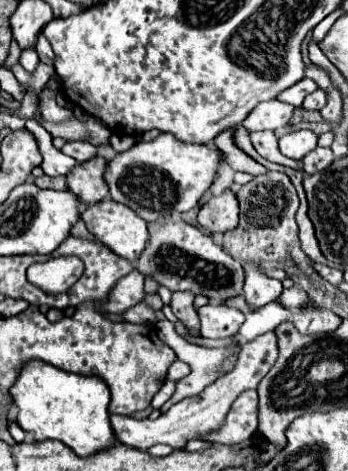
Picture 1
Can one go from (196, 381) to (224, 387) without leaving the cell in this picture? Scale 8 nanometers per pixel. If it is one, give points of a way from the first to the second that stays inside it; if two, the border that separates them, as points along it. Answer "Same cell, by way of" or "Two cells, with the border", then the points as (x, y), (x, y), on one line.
Two cells, with the border (162, 413), (169, 410), (173, 404), (185, 398), (197, 396), (207, 386), (216, 382), (223, 373)

